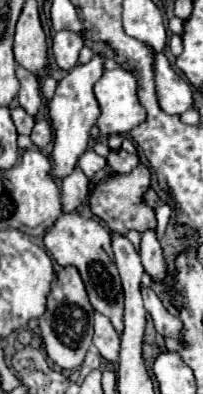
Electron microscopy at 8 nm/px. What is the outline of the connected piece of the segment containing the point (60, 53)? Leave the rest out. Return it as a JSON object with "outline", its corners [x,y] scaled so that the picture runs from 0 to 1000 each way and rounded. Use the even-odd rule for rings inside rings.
{"outline":[[[300,76],[261,91],[261,142],[300,178],[350,178],[379,168],[379,142],[409,122],[409,96],[389,86],[350,86],[340,76]]]}

